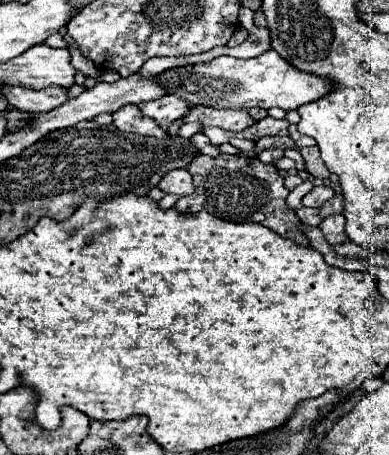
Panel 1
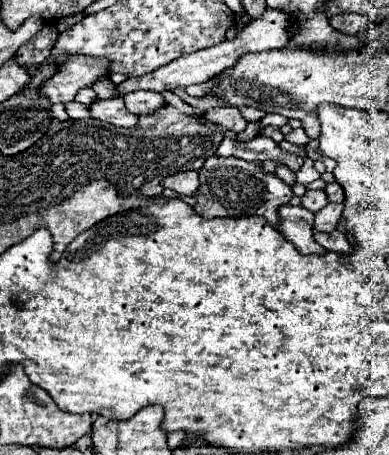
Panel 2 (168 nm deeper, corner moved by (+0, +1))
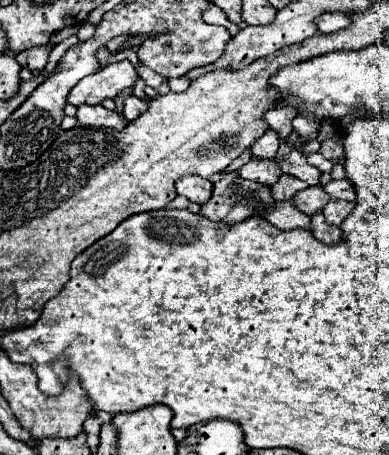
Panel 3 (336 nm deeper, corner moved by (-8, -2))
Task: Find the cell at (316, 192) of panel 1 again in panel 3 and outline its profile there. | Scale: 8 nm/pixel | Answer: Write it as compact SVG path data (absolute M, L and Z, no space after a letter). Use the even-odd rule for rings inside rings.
M308 187L304 191L298 191L292 201L306 215L316 215L324 209L324 205L330 201L330 197L324 193L322 187Z

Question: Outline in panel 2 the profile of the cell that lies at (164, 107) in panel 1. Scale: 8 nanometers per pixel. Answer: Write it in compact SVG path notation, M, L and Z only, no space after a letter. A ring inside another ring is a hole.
M138 90L138 92L128 92L122 96L126 110L132 114L142 114L142 112L152 112L158 110L160 106L164 106L164 96L158 92L150 92L150 90Z

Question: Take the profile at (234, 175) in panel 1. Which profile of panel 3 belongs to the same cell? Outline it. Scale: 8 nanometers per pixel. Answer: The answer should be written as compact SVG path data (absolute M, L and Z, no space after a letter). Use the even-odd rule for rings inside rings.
M238 171L220 173L220 181L214 183L212 197L202 205L200 213L212 221L234 225L252 215L264 215L276 201L270 187L242 179ZM216 201L216 203L210 203Z

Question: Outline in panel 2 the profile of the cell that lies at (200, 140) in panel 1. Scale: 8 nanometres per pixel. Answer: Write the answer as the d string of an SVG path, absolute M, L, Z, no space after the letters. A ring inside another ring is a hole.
M256 136L250 142L236 142L232 138L224 138L224 142L218 148L218 156L236 156L236 158L242 158L248 162L274 160L276 164L288 166L292 172L298 172L302 168L302 162L304 162L300 156L282 150L268 136Z

